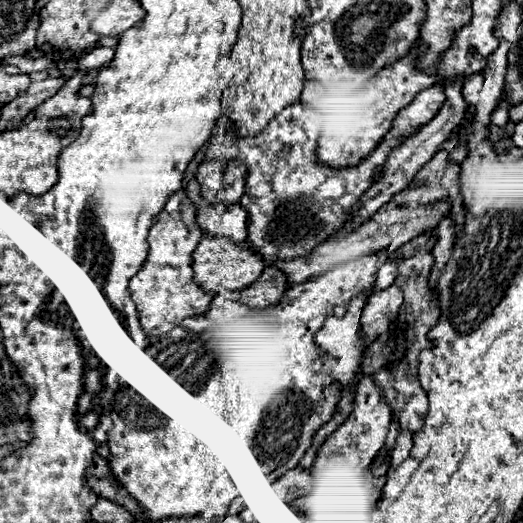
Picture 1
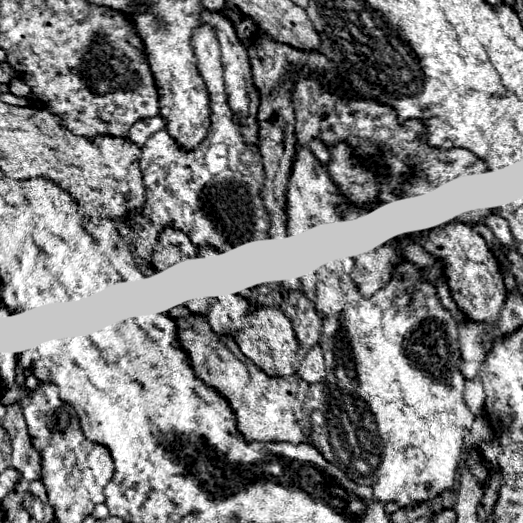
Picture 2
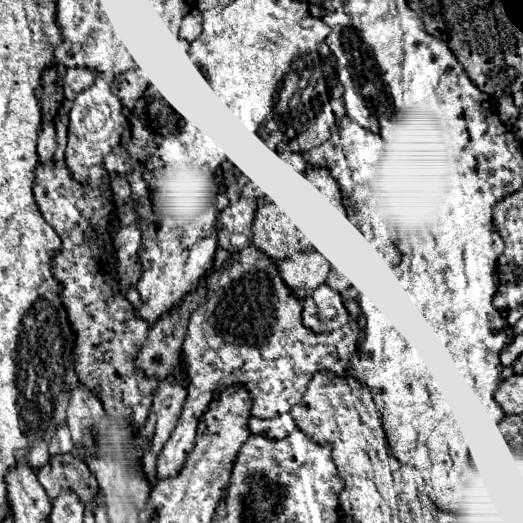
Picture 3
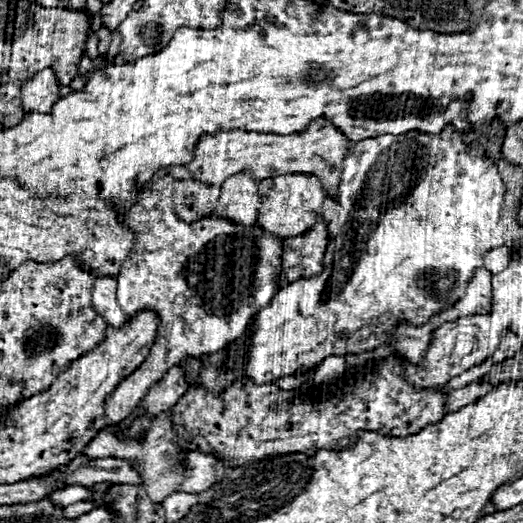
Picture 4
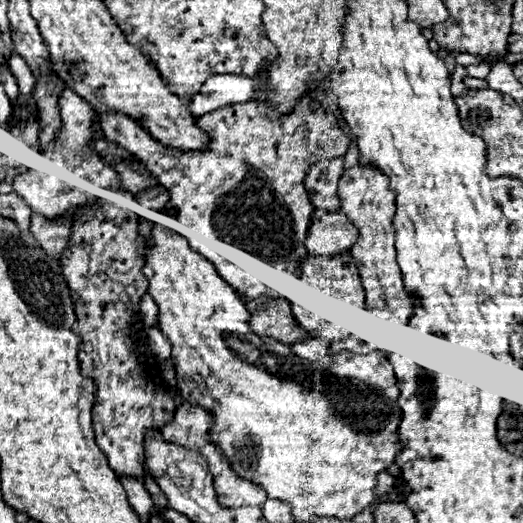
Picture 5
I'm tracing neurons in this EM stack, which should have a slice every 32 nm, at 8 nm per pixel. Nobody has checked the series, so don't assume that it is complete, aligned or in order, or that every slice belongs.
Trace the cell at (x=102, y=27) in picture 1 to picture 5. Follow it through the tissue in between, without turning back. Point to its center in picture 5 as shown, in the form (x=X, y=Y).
(x=427, y=9)

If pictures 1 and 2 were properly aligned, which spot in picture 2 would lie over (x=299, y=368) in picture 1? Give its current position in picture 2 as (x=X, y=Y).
(x=389, y=325)

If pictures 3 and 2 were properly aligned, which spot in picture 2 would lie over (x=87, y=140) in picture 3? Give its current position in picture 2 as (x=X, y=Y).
(x=471, y=265)

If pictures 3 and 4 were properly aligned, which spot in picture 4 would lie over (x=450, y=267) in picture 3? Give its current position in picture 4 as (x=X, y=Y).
(x=180, y=89)

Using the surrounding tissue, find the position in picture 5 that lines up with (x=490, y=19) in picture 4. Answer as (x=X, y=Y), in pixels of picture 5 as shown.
(x=510, y=465)

